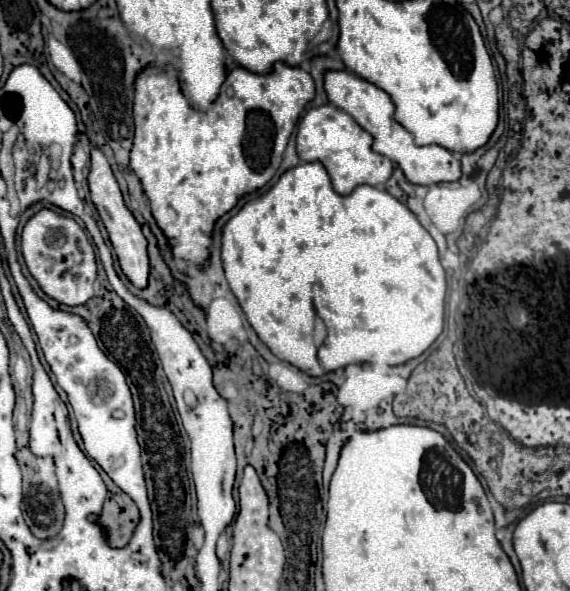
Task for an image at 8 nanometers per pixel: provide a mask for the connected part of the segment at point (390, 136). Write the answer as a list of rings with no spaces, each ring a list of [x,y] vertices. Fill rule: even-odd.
[[[329,70],[329,72],[325,72],[325,92],[333,106],[351,114],[355,118],[355,122],[375,138],[373,148],[379,154],[395,160],[409,182],[429,186],[429,184],[439,184],[439,182],[453,182],[461,176],[459,160],[447,148],[437,146],[437,144],[431,144],[431,146],[415,144],[413,134],[395,120],[395,116],[393,116],[395,104],[383,88],[379,88],[347,70]]]

